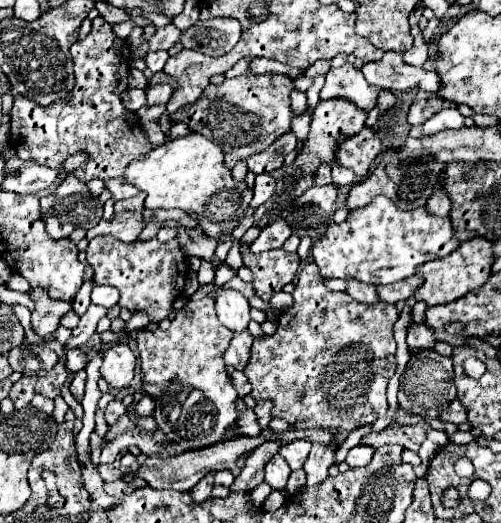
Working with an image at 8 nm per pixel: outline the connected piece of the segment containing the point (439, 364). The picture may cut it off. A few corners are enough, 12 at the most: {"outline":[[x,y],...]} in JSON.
{"outline":[[411,355],[399,387],[407,411],[437,419],[455,399],[453,363]]}

